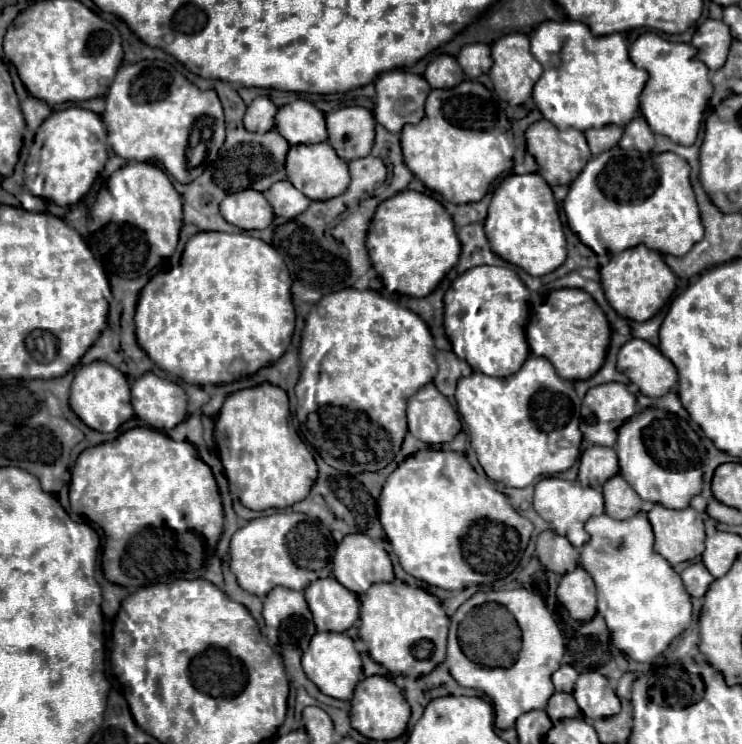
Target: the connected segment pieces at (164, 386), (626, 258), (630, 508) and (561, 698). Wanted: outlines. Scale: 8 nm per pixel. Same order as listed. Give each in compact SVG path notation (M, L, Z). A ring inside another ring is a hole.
M145 373L133 382L131 395L134 415L153 429L171 431L185 419L187 395L173 381Z
M637 245L615 255L599 271L603 275L603 289L611 307L621 317L627 317L633 321L647 321L657 311L661 311L663 305L671 300L677 285L677 277L663 261L663 255L647 249L645 245Z
M621 475L611 477L603 485L603 497L605 497L605 513L615 519L627 519L633 517L643 509L643 499L627 485L627 481Z
M553 693L545 711L551 717L551 721L559 721L559 719L567 719L567 717L577 717L579 705L571 693Z

